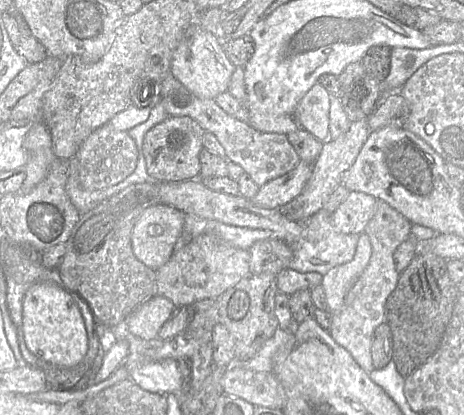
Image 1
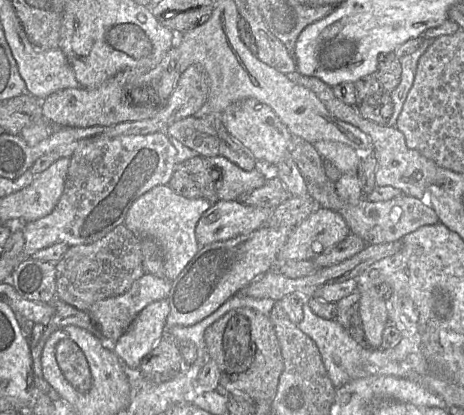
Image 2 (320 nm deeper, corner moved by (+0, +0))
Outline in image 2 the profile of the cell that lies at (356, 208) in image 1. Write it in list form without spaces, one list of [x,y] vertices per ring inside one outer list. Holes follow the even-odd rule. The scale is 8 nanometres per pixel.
[[[319,207],[292,229],[277,255],[274,268],[290,260],[313,260],[339,244],[350,233],[340,213]]]

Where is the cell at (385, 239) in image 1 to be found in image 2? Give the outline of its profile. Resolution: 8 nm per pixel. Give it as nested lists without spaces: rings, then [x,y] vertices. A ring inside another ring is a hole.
[[[307,183],[307,191],[308,195],[320,207],[340,213],[350,232],[360,237],[367,244],[385,244],[398,241],[420,227],[435,225],[439,222],[439,218],[433,209],[423,204],[419,199],[406,195],[380,202],[371,202],[364,198],[357,205],[350,205],[340,199],[334,188],[333,190],[324,190],[313,183]]]

